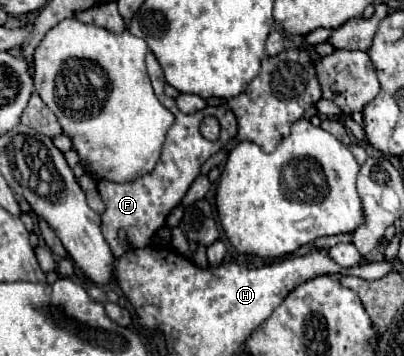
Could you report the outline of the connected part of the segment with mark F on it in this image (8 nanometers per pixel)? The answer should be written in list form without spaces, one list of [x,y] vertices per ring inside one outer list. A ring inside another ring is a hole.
[[[151,51],[147,53],[147,73],[149,73],[149,79],[151,79],[151,85],[153,85],[153,91],[155,91],[157,99],[161,101],[161,105],[165,109],[169,109],[175,115],[175,123],[169,127],[169,131],[165,135],[161,157],[159,157],[157,165],[155,165],[155,169],[151,173],[145,173],[145,175],[141,175],[141,177],[137,177],[137,179],[133,179],[129,183],[113,183],[109,179],[97,179],[99,195],[101,195],[101,199],[103,199],[105,207],[107,207],[105,213],[101,215],[101,219],[103,219],[101,229],[103,229],[105,241],[109,243],[111,253],[115,257],[121,257],[131,247],[137,247],[137,249],[147,247],[151,237],[165,225],[167,215],[183,201],[183,197],[189,191],[191,183],[199,175],[201,165],[213,153],[223,149],[223,145],[229,139],[235,139],[235,135],[237,135],[237,119],[235,119],[233,111],[229,111],[227,107],[205,107],[205,109],[189,113],[189,115],[181,113],[177,109],[175,99],[171,99],[171,97],[167,97],[163,93],[165,77],[163,77],[163,71],[161,71],[161,65],[159,65],[157,57]],[[205,115],[215,115],[219,119],[219,123],[221,123],[221,137],[217,141],[207,141],[199,133],[199,123],[201,123],[201,119]],[[119,229],[123,229],[127,233],[125,239],[119,237]]]

